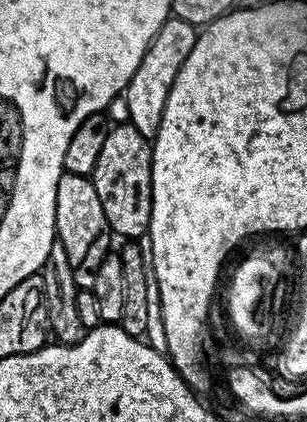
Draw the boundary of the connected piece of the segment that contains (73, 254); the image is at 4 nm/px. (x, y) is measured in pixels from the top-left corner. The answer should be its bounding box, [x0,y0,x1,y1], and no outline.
[55,173,111,290]

